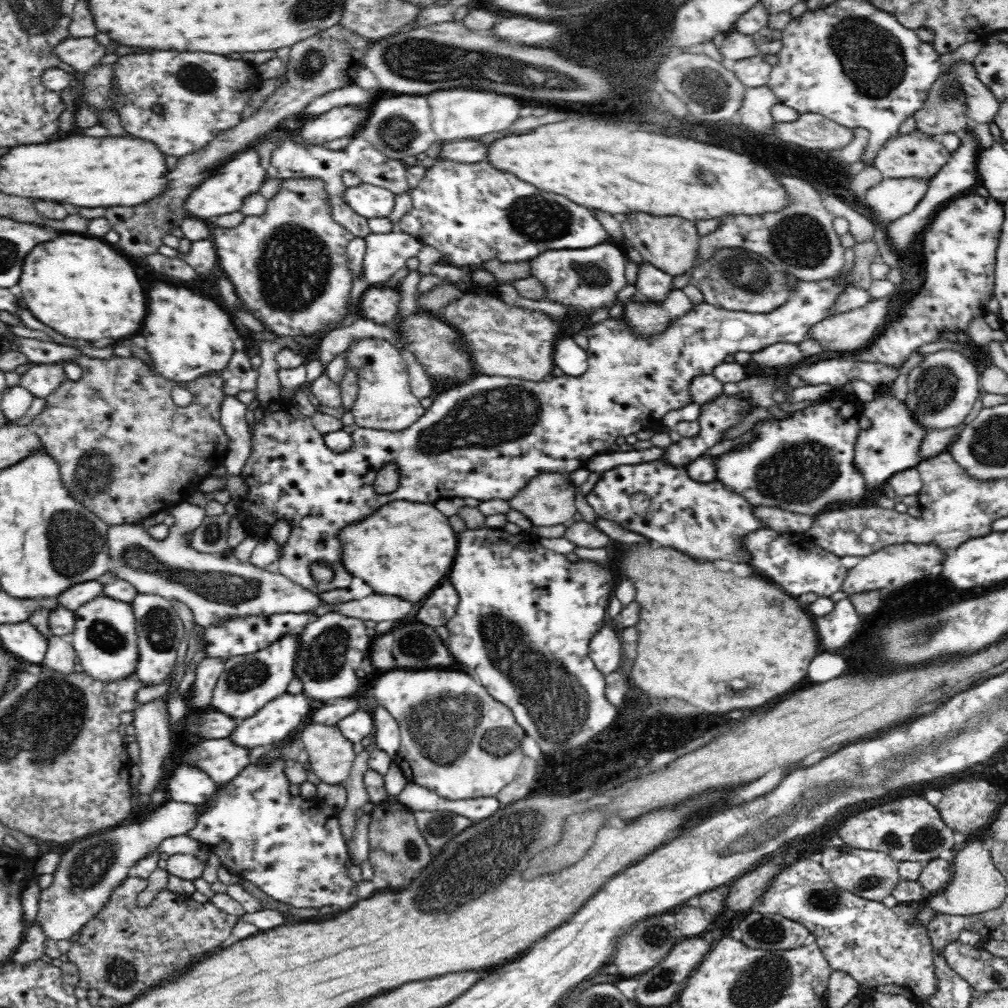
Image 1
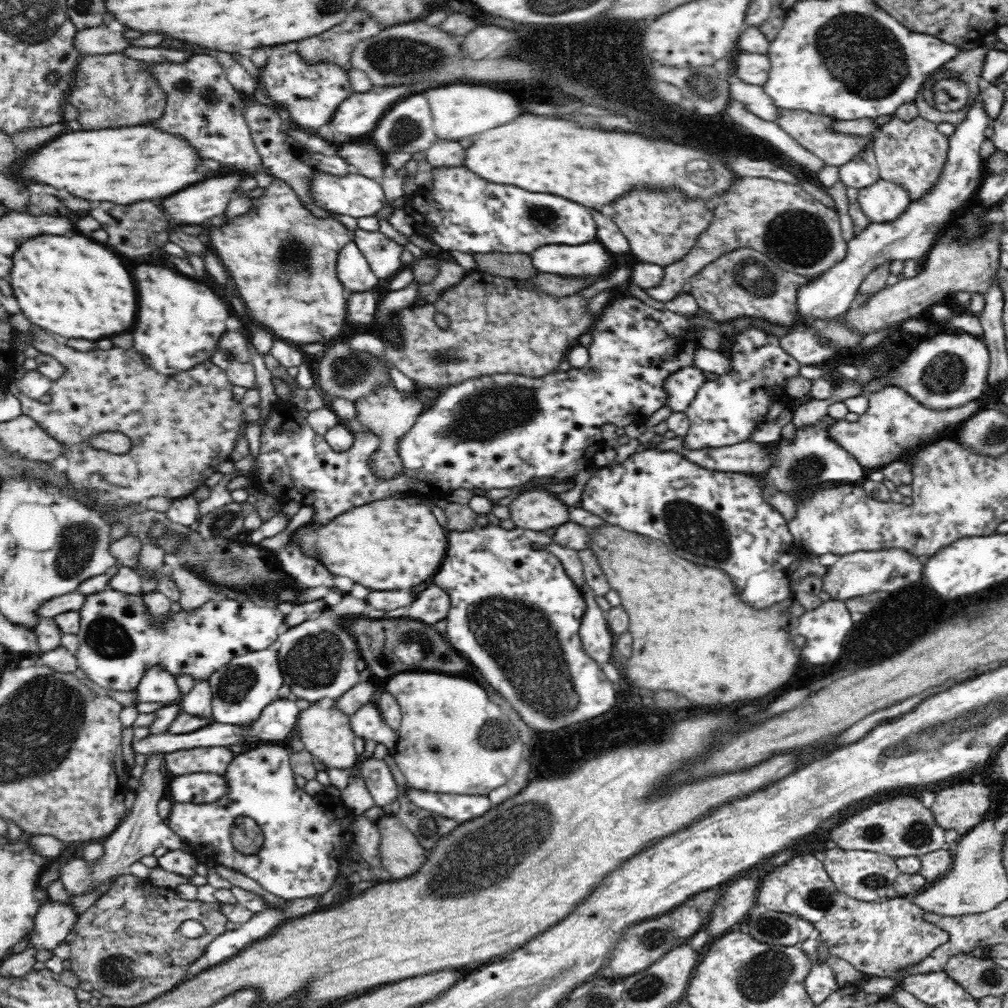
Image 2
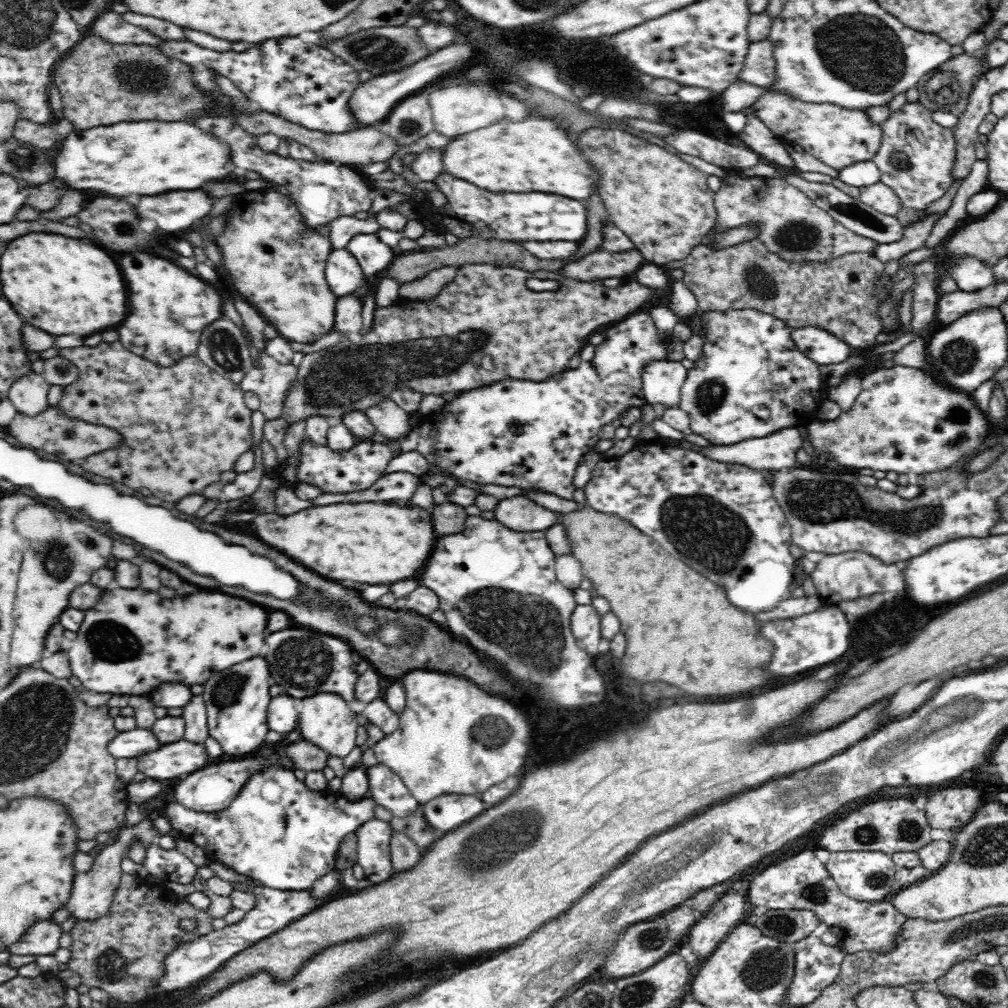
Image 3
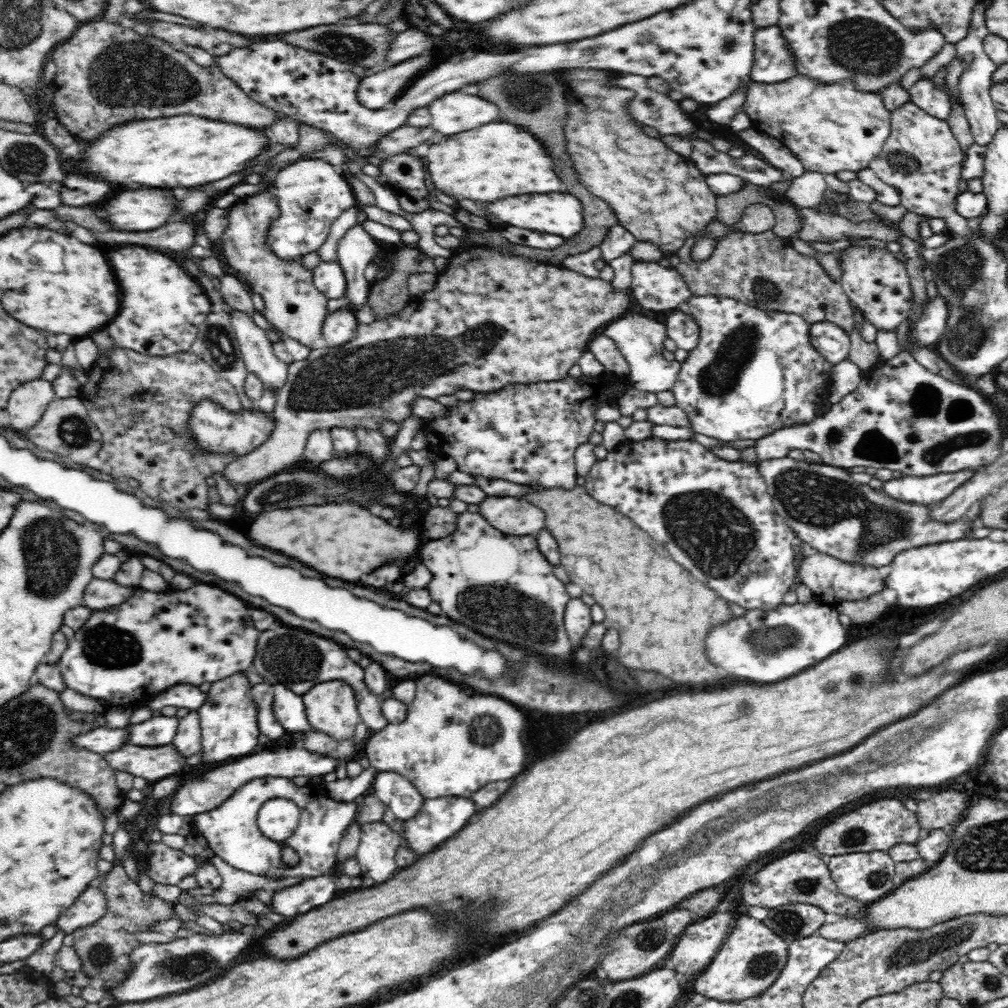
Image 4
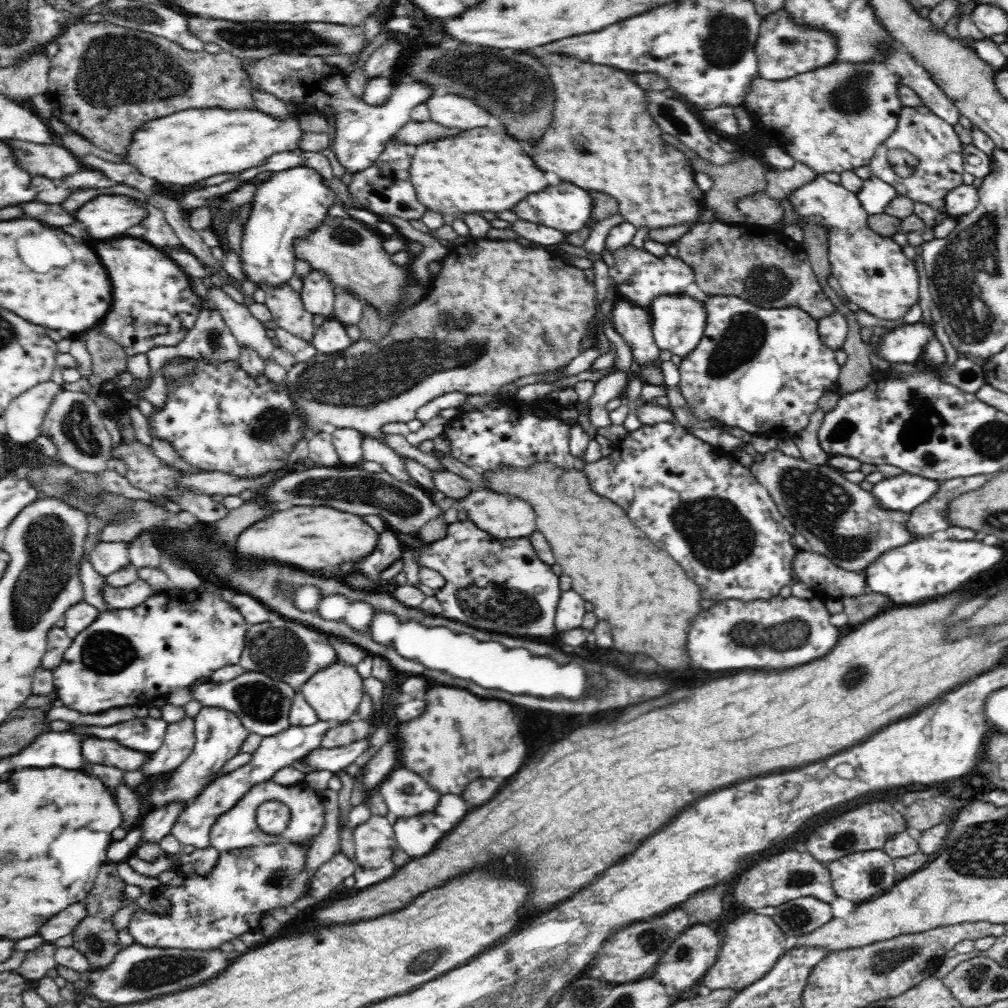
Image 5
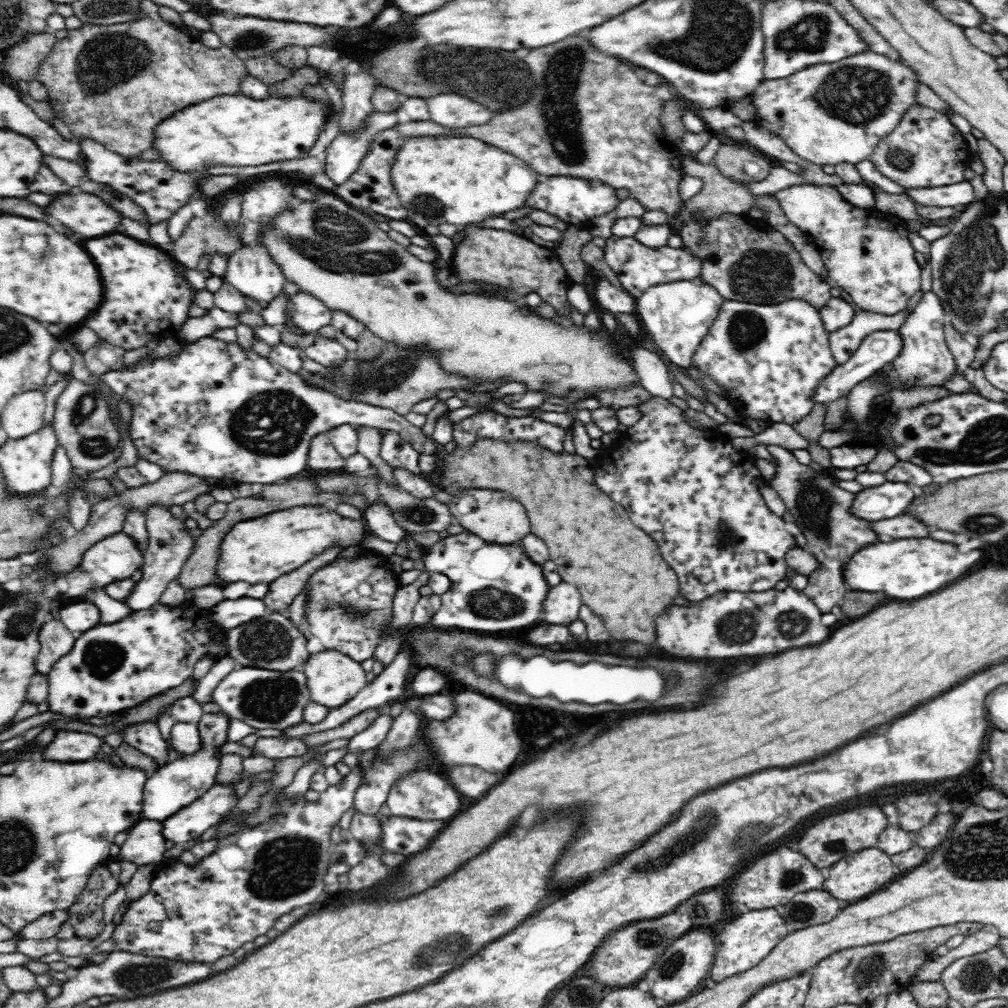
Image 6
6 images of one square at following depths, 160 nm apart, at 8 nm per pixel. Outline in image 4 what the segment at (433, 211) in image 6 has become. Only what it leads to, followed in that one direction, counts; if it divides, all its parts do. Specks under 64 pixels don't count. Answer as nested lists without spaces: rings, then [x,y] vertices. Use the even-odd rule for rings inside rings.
[[[492,122],[443,138],[440,144],[430,145],[425,158],[435,188],[474,202],[494,202],[518,194],[562,193],[554,160],[548,156],[544,144],[530,132],[508,122]]]

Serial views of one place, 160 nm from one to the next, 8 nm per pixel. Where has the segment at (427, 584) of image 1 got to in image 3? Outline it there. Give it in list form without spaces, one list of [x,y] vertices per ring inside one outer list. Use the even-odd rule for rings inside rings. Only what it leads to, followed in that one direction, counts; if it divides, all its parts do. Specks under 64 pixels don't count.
[[[343,502],[326,506],[308,507],[290,516],[279,516],[276,513],[262,513],[254,518],[254,524],[256,525],[258,536],[262,536],[262,540],[264,540],[266,544],[282,550],[282,552],[288,554],[288,556],[294,556],[296,560],[300,560],[300,562],[306,564],[308,568],[314,568],[318,574],[324,574],[324,576],[334,578],[334,580],[354,580],[354,582],[362,582],[362,584],[394,584],[396,580],[408,580],[408,578],[416,576],[416,574],[424,568],[428,556],[432,554],[432,550],[434,550],[439,538],[436,531],[434,531],[432,513],[433,506],[420,508],[409,503],[400,505],[396,502]]]

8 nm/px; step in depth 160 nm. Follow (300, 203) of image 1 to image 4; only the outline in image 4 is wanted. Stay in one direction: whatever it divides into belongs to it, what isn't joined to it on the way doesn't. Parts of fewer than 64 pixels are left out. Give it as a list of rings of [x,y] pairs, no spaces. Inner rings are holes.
[[[262,191],[253,196],[238,198],[227,211],[229,223],[221,236],[221,243],[228,266],[236,271],[236,276],[241,279],[251,294],[259,294],[262,297],[265,305],[263,316],[268,322],[281,330],[285,336],[312,348],[315,340],[322,335],[324,321],[329,315],[327,305],[329,298],[314,284],[313,269],[303,265],[301,262],[303,256],[298,257],[297,260],[282,260],[267,245],[267,232],[281,215],[278,199],[270,191]]]

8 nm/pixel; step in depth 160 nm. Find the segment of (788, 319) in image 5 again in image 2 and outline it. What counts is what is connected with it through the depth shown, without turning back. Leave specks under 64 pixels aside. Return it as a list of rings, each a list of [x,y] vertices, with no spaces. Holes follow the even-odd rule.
[[[752,327],[731,336],[732,348],[730,348],[728,356],[732,361],[733,371],[727,375],[720,375],[714,382],[708,379],[703,384],[704,388],[700,388],[700,392],[696,393],[694,402],[685,412],[690,422],[690,428],[687,435],[683,437],[682,450],[704,450],[705,448],[732,446],[744,442],[760,424],[766,421],[768,408],[772,402],[785,400],[786,406],[792,406],[786,401],[784,382],[786,382],[786,378],[799,376],[798,368],[801,367],[801,364],[780,347],[779,337],[774,333],[764,331],[764,329],[758,329],[758,327]]]

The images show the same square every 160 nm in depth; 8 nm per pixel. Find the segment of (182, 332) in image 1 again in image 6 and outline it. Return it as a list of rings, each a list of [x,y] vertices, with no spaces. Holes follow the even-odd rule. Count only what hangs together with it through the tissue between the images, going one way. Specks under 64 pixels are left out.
[[[122,234],[94,238],[84,244],[86,252],[102,274],[104,300],[86,320],[86,327],[125,350],[139,349],[147,342],[180,337],[181,326],[189,316],[195,289],[178,269],[178,263],[160,248],[150,248]]]

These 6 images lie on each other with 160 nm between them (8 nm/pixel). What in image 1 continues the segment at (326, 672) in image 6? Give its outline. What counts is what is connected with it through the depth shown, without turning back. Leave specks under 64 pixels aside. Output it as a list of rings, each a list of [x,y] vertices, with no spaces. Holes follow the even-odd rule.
[[[306,721],[298,738],[303,740],[308,755],[308,768],[320,782],[344,784],[350,776],[356,751],[337,725],[322,725]]]

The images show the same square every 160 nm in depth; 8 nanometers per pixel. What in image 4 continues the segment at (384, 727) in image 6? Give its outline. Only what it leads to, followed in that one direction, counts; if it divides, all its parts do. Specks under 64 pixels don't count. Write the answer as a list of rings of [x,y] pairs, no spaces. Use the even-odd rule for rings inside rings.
[[[298,746],[282,747],[278,749],[268,749],[257,753],[226,761],[224,763],[211,765],[202,774],[194,775],[182,783],[173,797],[170,811],[180,816],[192,816],[210,812],[222,806],[241,786],[251,780],[264,778],[265,776],[294,778],[297,776],[307,776],[309,778],[318,774],[328,774],[334,772],[338,764],[338,759],[326,757],[318,753],[308,752]]]

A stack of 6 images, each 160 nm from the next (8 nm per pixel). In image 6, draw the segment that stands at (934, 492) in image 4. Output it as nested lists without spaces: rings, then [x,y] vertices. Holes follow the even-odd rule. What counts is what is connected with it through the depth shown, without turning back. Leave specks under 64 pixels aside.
[[[886,480],[884,484],[880,484],[880,486],[865,488],[861,492],[856,493],[856,500],[854,500],[854,504],[852,505],[852,512],[856,514],[856,516],[861,516],[861,518],[870,521],[894,518],[906,512],[910,503],[916,498],[918,493],[918,488],[915,485],[906,484],[906,482]]]

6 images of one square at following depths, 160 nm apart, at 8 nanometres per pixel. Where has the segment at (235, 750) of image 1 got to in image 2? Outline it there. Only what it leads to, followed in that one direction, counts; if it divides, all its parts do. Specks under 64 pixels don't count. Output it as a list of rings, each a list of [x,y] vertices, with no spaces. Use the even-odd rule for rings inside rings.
[[[198,747],[165,754],[163,764],[174,775],[210,773],[224,775],[236,755],[228,747]]]

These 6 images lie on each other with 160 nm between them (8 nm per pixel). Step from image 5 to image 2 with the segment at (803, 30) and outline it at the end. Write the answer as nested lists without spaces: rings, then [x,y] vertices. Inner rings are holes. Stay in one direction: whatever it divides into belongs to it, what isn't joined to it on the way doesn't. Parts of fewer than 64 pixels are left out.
[[[739,53],[731,60],[738,78],[748,84],[763,86],[768,80],[771,69],[769,57],[757,53]]]

